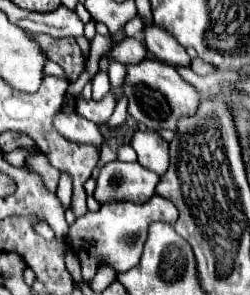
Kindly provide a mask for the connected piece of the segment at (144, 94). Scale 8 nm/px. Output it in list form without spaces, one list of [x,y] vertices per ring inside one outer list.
[[[144,59],[138,65],[128,65],[124,93],[130,99],[128,113],[138,123],[146,125],[152,131],[158,131],[158,129],[174,131],[174,127],[178,127],[178,119],[186,115],[194,115],[200,103],[198,91],[190,83],[186,83],[170,65],[160,63],[156,59]]]

